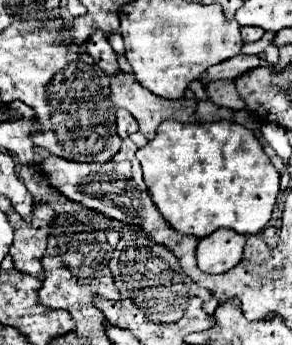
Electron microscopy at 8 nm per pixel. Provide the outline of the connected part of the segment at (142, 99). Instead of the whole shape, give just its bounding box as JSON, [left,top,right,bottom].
[111,73,197,139]

